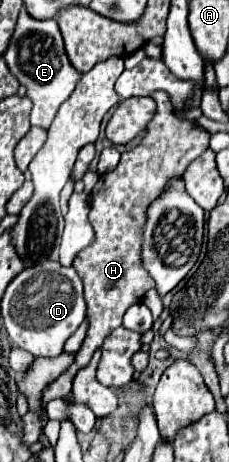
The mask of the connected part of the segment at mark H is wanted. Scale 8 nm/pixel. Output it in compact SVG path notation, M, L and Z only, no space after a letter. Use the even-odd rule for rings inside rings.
M163 91L153 93L153 101L157 103L155 117L149 121L141 143L125 151L121 155L119 165L113 171L103 173L99 177L99 185L95 185L95 189L91 191L89 223L95 231L95 239L87 249L79 251L77 257L73 259L73 267L77 269L85 285L89 329L87 329L87 337L81 349L75 353L75 365L71 365L67 373L61 373L43 391L43 417L35 417L35 413L27 413L23 417L23 423L25 423L23 439L29 445L39 441L41 431L47 437L47 441L55 445L57 435L59 435L59 421L47 423L47 413L45 413L47 401L67 397L71 393L75 373L91 361L93 353L103 345L105 337L121 325L125 311L133 303L139 303L143 295L151 287L155 287L153 277L143 269L143 263L141 263L141 243L143 243L143 225L147 221L147 205L151 205L151 201L155 201L155 197L159 197L159 193L167 189L167 183L171 179L183 177L187 165L209 147L207 131L195 129L191 121L179 121L173 115L173 105L167 93Z

